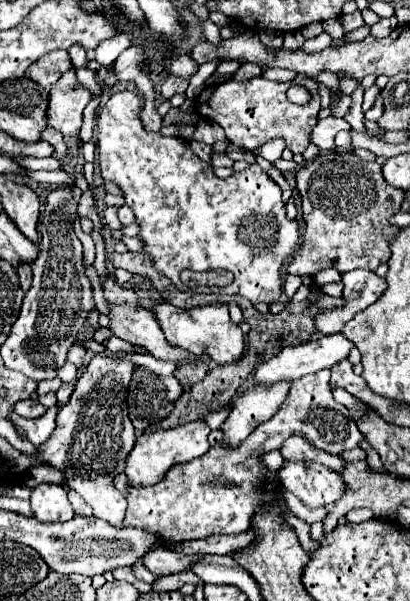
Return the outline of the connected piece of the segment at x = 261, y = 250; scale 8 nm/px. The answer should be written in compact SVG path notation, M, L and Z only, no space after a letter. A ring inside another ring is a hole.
M128 90L114 92L98 112L96 128L102 176L104 180L114 180L124 190L126 204L134 210L136 224L140 226L138 238L144 242L140 252L148 254L154 270L170 278L172 284L181 291L188 289L180 280L180 272L184 268L200 272L226 268L234 274L234 282L230 286L200 288L200 292L240 294L254 304L276 302L282 296L282 268L300 246L300 224L298 220L290 220L286 216L286 204L282 200L280 186L256 162L252 162L246 170L234 172L230 178L220 180L210 164L192 152L186 140L146 132L138 118L140 110L142 100L138 94Z

